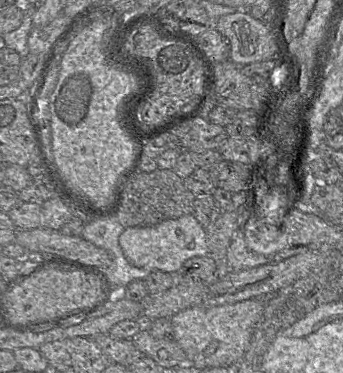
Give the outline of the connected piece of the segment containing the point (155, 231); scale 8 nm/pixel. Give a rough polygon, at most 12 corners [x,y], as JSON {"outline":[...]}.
{"outline":[[192,213],[125,228],[119,244],[132,265],[173,275],[209,255]]}

